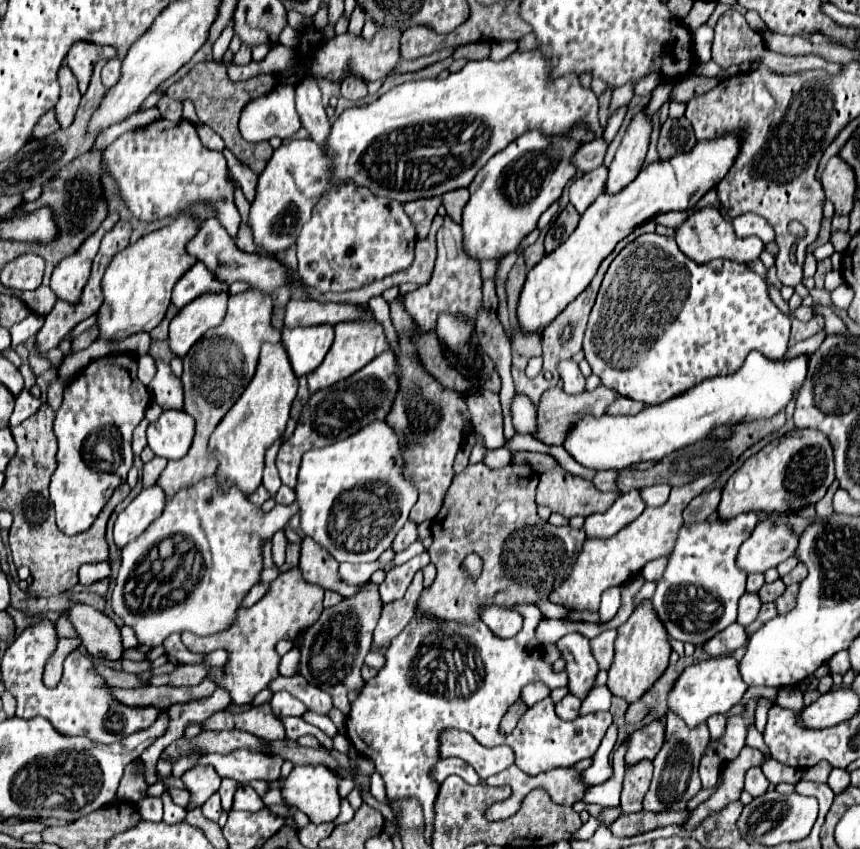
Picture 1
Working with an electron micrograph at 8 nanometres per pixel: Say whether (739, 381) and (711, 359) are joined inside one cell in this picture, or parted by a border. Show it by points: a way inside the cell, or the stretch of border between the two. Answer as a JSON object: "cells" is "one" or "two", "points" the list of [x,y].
{"cells":"two","points":[[697,383],[702,383],[705,379],[715,378],[717,375],[733,374],[733,371],[740,370],[740,368],[744,365],[745,359],[750,355]]}

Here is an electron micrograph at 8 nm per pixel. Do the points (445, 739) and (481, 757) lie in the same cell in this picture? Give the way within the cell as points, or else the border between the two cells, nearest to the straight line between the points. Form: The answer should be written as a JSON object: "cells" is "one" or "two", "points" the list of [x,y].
{"cells":"one","points":[[452,750]]}

